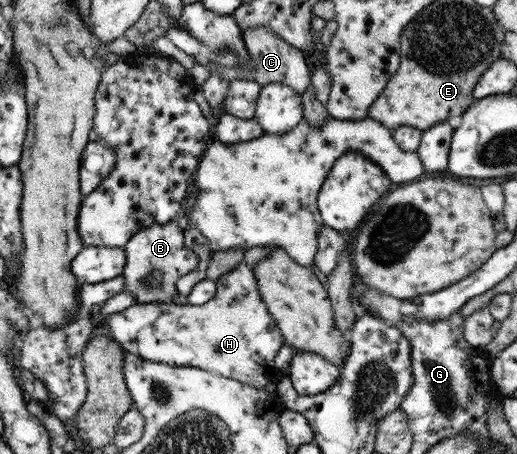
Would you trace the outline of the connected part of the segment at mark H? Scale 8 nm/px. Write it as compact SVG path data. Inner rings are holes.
M263 245L246 249L242 261L215 282L215 296L202 305L180 305L175 302L144 302L131 305L124 310L110 314L105 325L112 331L112 337L120 342L122 348L138 357L156 363L176 367L196 367L240 381L243 385L264 390L266 385L277 385L283 381L284 374L276 367L275 357L285 343L272 314L260 296L258 280L254 276L254 267L266 259L276 246Z

